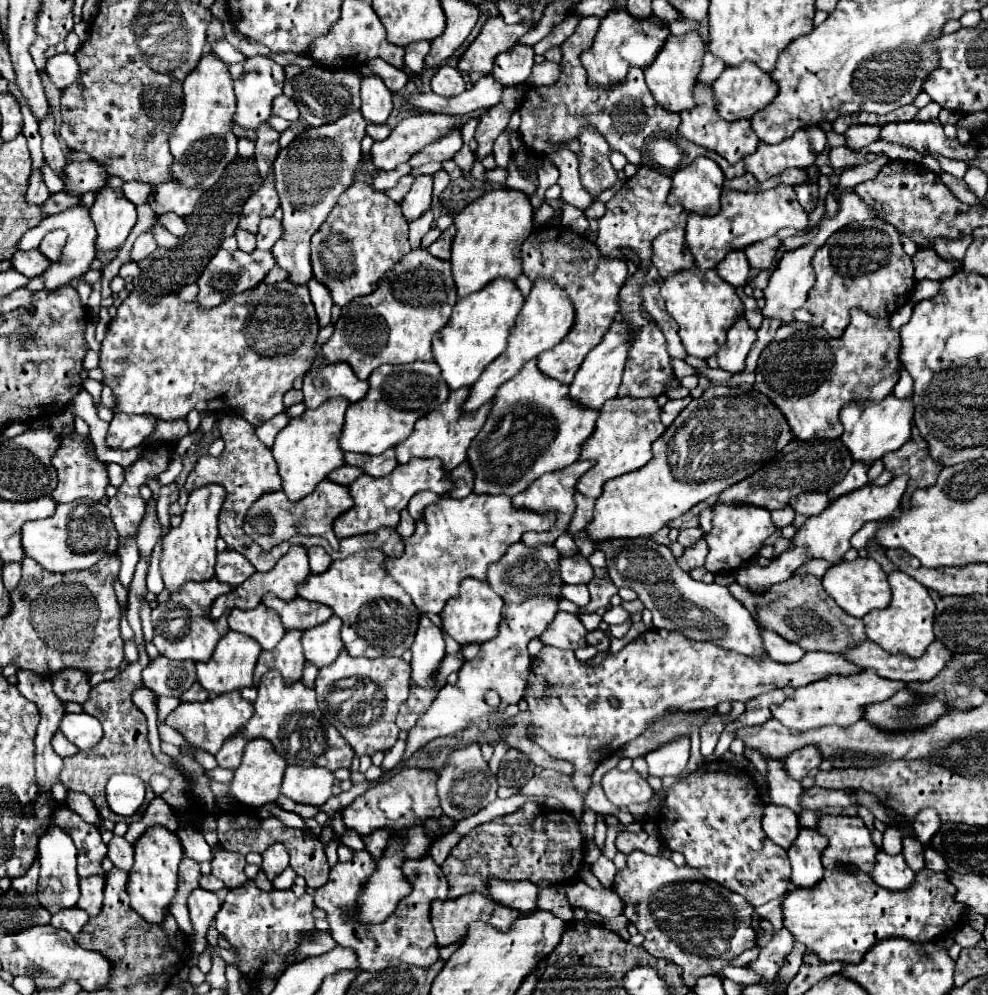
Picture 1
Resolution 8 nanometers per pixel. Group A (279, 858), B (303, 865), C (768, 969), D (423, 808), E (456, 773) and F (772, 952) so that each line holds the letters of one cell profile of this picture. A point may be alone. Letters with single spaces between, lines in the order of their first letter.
A
B
C F
D
E

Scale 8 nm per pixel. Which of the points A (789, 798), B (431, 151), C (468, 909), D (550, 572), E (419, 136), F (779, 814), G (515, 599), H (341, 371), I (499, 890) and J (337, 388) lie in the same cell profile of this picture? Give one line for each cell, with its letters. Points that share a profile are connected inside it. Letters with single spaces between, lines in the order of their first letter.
A
B
C
D G
E
F
H J
I

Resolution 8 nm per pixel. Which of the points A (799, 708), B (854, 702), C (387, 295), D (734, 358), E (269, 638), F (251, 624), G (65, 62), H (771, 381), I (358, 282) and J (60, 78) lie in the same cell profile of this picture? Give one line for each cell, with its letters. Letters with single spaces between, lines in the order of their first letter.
A B
C
D
E F
G J
H
I

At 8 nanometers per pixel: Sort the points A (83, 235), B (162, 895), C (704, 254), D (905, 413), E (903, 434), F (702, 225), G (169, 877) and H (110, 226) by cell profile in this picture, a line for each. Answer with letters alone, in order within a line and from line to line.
A
B G
C F
D E
H

